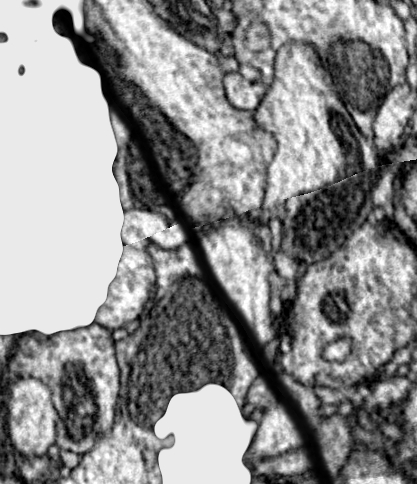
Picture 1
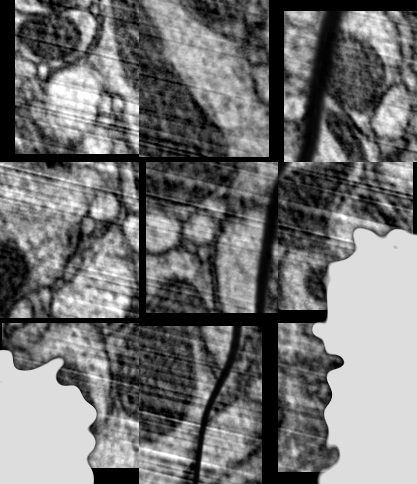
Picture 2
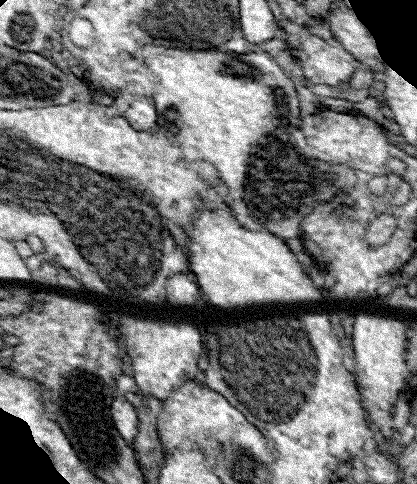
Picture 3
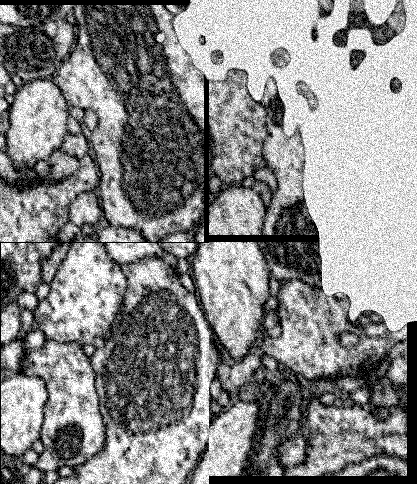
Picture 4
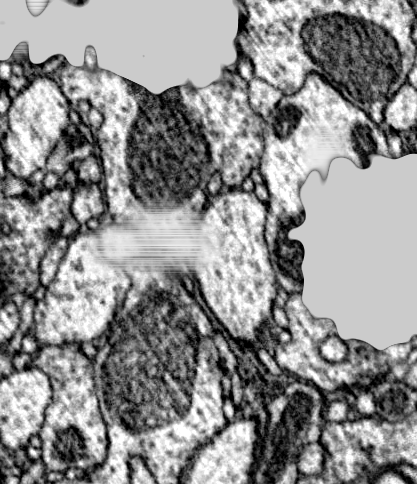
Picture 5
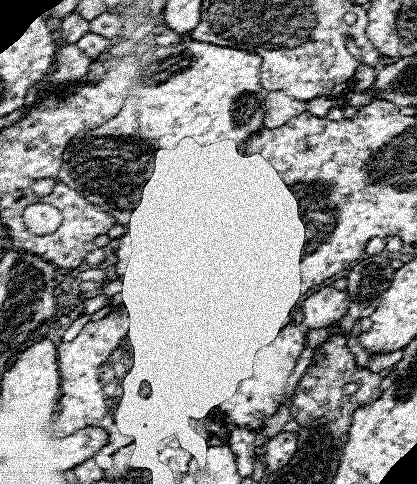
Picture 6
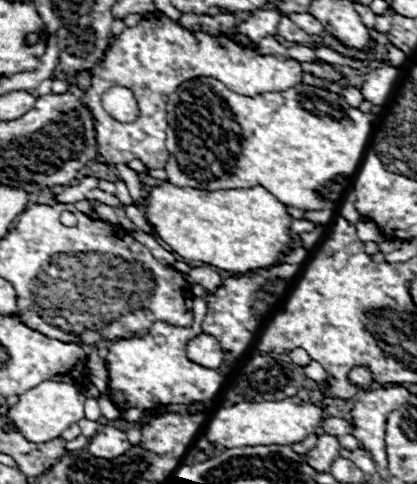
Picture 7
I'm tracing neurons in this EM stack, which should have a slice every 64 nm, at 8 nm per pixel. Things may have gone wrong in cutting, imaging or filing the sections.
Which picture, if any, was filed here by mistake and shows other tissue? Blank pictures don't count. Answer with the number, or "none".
none

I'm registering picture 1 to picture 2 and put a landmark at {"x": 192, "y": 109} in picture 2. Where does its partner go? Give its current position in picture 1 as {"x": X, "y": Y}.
{"x": 161, "y": 121}

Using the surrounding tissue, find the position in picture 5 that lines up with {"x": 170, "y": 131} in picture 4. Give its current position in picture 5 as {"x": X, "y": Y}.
{"x": 175, "y": 127}

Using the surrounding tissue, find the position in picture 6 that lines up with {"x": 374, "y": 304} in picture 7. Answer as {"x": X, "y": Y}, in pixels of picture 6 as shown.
{"x": 385, "y": 152}

